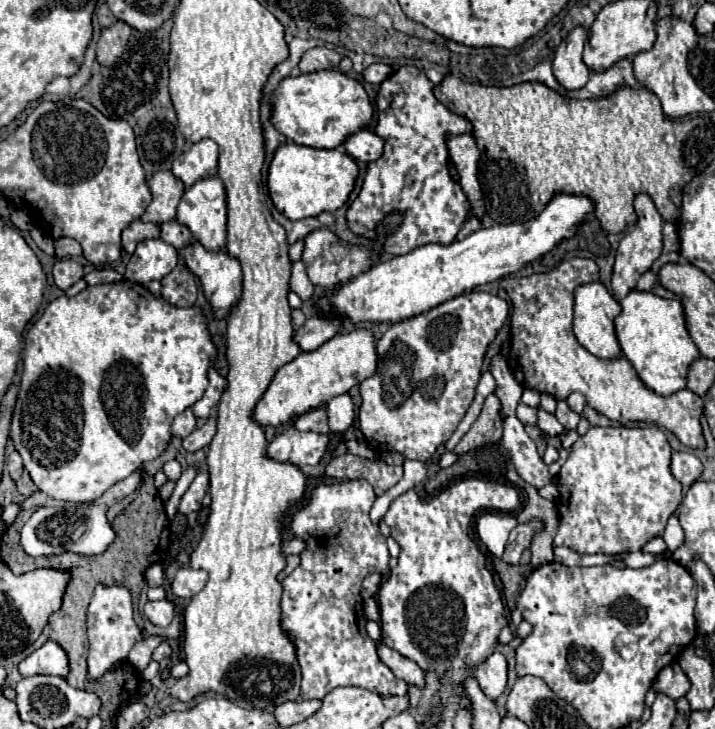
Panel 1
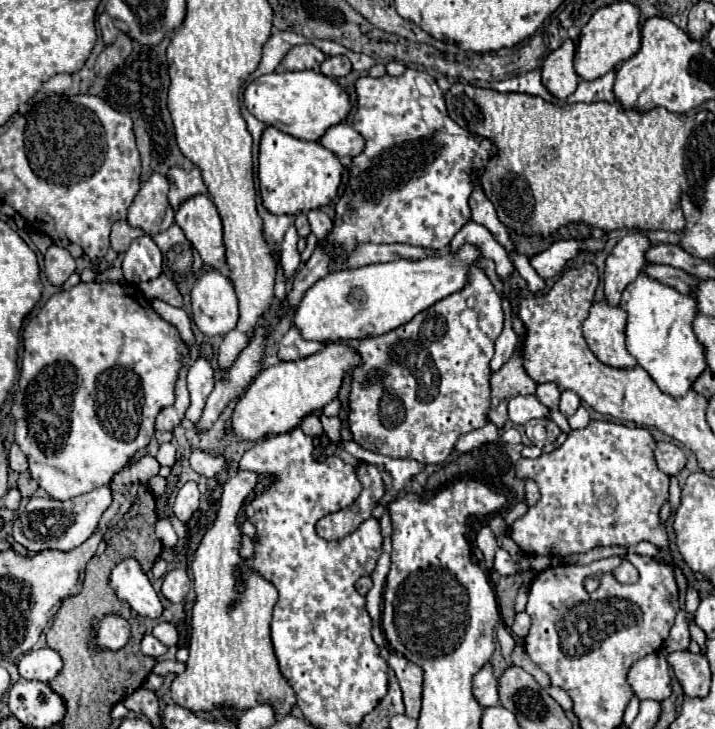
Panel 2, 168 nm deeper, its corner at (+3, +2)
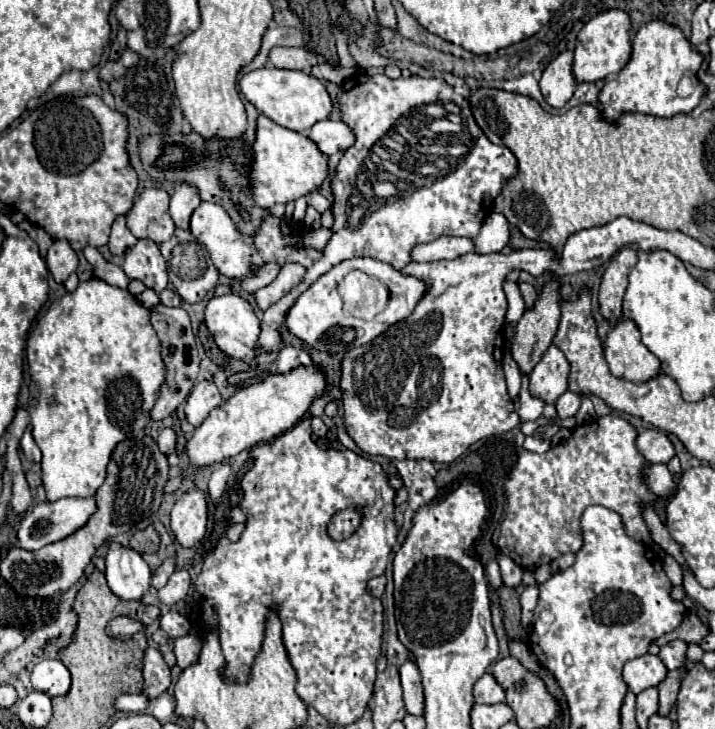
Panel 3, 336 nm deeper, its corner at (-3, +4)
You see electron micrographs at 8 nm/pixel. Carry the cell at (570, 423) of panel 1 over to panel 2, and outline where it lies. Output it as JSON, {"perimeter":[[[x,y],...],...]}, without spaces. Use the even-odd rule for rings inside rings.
{"perimeter":[[[539,384],[535,390],[535,396],[541,404],[545,404],[549,410],[557,410],[559,408],[559,388],[557,384]]]}

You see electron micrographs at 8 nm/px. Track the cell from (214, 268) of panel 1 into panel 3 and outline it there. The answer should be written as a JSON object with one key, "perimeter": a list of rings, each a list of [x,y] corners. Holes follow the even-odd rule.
{"perimeter":[[[225,294],[217,298],[209,298],[205,306],[205,324],[215,338],[215,344],[231,358],[251,362],[255,358],[255,346],[259,336],[259,320],[253,314],[251,304],[245,298],[239,298],[235,294]]]}

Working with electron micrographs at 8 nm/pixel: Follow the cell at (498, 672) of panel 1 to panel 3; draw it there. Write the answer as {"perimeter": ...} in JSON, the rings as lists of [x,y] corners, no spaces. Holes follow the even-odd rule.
{"perimeter":[[[489,672],[475,682],[473,696],[475,696],[477,704],[499,704],[499,702],[505,702],[505,690],[497,684],[493,674],[489,674]]]}

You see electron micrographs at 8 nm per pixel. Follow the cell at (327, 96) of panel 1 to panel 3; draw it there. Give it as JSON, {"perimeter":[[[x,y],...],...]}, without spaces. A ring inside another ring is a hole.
{"perimeter":[[[261,68],[245,74],[239,80],[243,96],[267,118],[295,132],[307,132],[315,122],[329,120],[333,112],[333,100],[325,88],[325,82],[313,78],[301,70],[279,70],[279,68]]]}

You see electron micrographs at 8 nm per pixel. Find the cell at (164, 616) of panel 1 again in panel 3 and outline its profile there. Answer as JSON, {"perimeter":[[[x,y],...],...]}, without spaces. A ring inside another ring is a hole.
{"perimeter":[[[111,544],[105,554],[107,584],[121,600],[141,600],[151,588],[151,570],[135,550]]]}

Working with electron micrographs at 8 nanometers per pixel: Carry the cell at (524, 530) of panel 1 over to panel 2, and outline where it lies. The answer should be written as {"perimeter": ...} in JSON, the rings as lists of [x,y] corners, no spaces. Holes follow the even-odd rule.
{"perimeter":[[[499,548],[495,552],[495,570],[501,576],[509,576],[509,574],[515,574],[517,572],[517,566],[507,560],[507,550],[503,550],[503,548]]]}

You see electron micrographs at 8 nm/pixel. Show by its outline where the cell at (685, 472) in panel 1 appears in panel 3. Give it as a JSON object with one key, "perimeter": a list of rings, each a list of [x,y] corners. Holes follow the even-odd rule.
{"perimeter":[[[639,430],[637,436],[639,452],[653,464],[667,464],[675,456],[675,448],[665,432],[661,430]]]}

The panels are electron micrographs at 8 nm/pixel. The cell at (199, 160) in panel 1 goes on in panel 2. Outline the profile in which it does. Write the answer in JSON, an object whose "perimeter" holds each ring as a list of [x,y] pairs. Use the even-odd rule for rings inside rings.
{"perimeter":[[[173,166],[167,172],[167,180],[169,180],[169,204],[173,210],[177,210],[185,200],[189,200],[197,194],[207,194],[207,186],[201,178],[199,168],[185,172],[183,168]]]}

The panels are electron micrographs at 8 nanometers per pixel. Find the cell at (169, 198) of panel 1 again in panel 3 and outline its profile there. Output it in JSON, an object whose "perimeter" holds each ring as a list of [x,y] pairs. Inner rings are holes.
{"perimeter":[[[145,188],[139,198],[135,200],[131,212],[127,214],[127,226],[129,230],[137,236],[137,238],[149,238],[157,244],[165,242],[167,238],[171,238],[173,230],[175,230],[175,224],[171,220],[171,214],[169,214],[169,194],[163,190],[163,188]]]}

